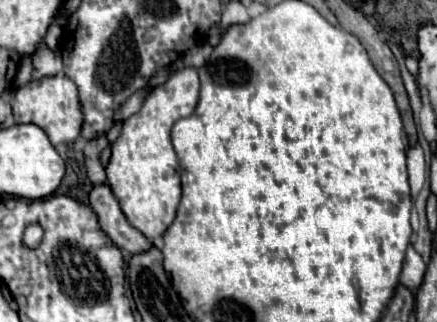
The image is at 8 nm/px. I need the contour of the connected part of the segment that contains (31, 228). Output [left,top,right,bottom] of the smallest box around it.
[23,224,45,248]

